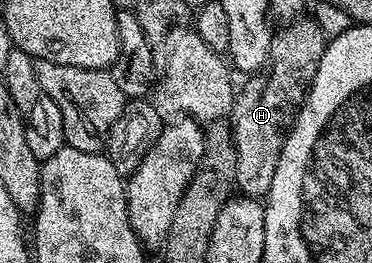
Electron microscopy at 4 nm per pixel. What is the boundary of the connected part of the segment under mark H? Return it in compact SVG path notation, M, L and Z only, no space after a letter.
M301 17L285 23L272 37L268 61L262 68L262 73L251 76L252 79L244 88L239 88L232 104L230 126L234 145L236 146L236 186L235 190L244 197L267 196L270 185L274 181L274 169L278 169L278 157L284 148L284 139L292 126L296 113L304 103L311 87L318 65L324 56L326 38L324 31L312 17Z

